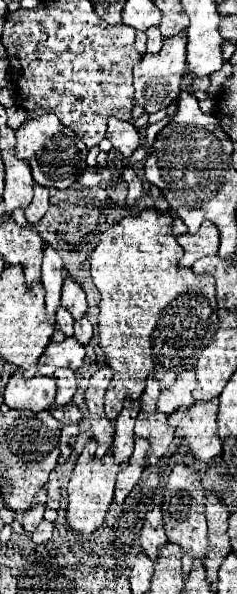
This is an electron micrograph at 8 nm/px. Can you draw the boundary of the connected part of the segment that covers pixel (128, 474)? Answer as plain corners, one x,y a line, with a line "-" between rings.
137,439
135,441
135,451
129,459
129,463
123,467
123,471
119,471
117,475
117,485
115,485
115,501
123,501
129,491
137,485
141,471
143,471
143,463
145,463
145,453
149,451
149,441
145,439

